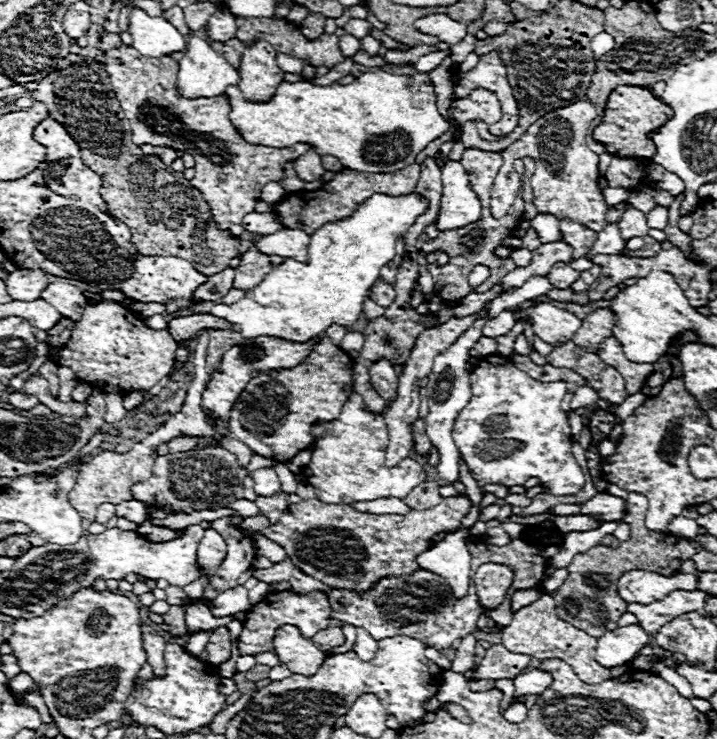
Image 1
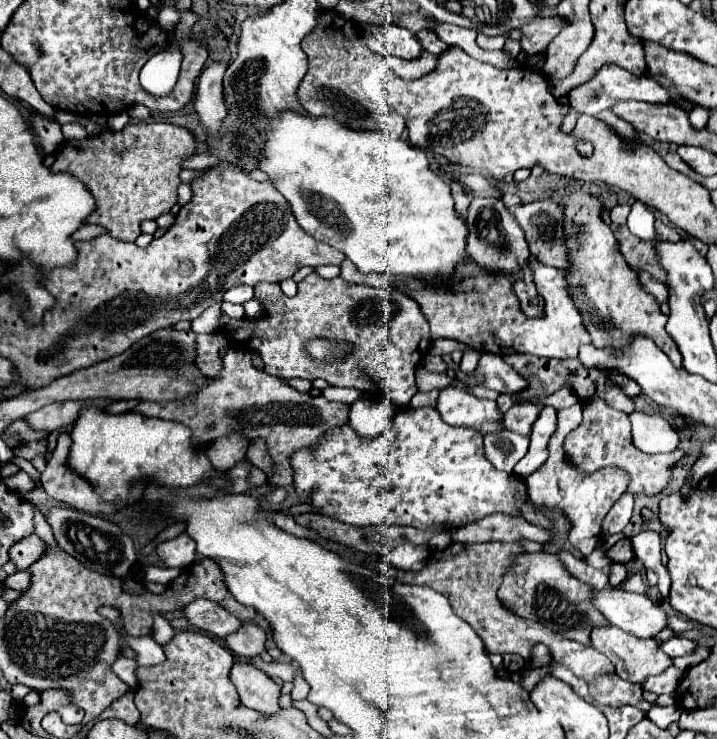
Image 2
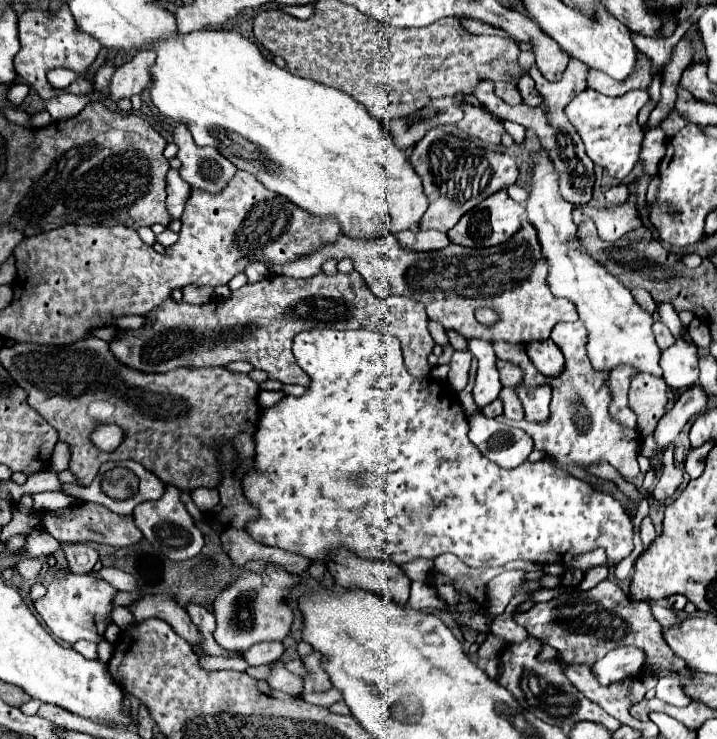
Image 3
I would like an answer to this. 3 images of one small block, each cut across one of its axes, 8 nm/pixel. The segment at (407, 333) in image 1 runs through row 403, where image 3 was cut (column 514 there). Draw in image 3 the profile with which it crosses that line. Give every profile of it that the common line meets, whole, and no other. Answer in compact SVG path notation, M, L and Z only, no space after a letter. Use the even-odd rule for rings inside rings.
M498 360L496 362L498 366L498 372L500 372L500 382L502 386L518 386L524 378L524 370L520 370L520 366L512 364L512 362L504 362L504 360Z

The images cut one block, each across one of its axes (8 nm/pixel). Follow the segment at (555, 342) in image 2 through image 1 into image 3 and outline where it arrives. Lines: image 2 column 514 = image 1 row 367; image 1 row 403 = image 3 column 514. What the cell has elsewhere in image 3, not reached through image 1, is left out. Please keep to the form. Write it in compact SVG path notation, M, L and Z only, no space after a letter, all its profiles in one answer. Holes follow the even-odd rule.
M528 220L522 222L522 228L504 244L492 246L492 248L464 248L450 244L444 250L434 250L434 252L410 252L402 250L398 246L398 238L392 234L380 236L380 240L352 240L346 236L340 236L334 244L324 246L322 250L310 254L308 258L296 260L294 264L284 264L284 266L268 266L270 272L274 274L284 274L292 278L310 278L318 274L322 264L326 260L344 260L350 258L354 262L354 270L364 278L368 288L372 290L374 296L378 298L388 298L388 296L408 296L426 306L426 314L430 320L442 324L446 330L454 330L462 334L464 338L480 338L486 342L510 342L510 344L532 344L532 342L544 342L550 338L552 328L558 322L574 322L578 320L578 312L574 302L564 300L564 298L554 298L550 294L550 288L546 286L548 270L550 264L546 264L546 258L542 258L542 248L538 246L538 232L534 226L530 226ZM478 308L490 308L498 314L498 320L494 324L480 324L474 316Z

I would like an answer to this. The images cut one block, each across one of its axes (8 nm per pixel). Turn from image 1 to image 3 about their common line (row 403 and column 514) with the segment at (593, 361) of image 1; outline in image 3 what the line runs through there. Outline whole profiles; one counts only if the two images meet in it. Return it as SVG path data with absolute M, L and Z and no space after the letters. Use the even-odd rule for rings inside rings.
M604 580L592 590L574 592L574 596L560 594L548 602L534 604L530 610L514 610L514 622L524 626L530 636L558 650L564 662L594 666L598 658L616 646L636 646L646 652L646 664L658 668L680 670L686 674L686 666L662 638L662 626L652 618L646 600L632 600L614 580Z

